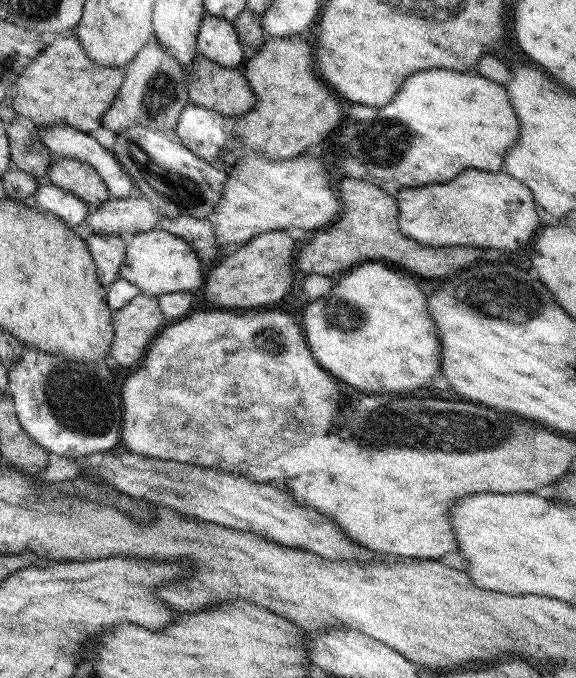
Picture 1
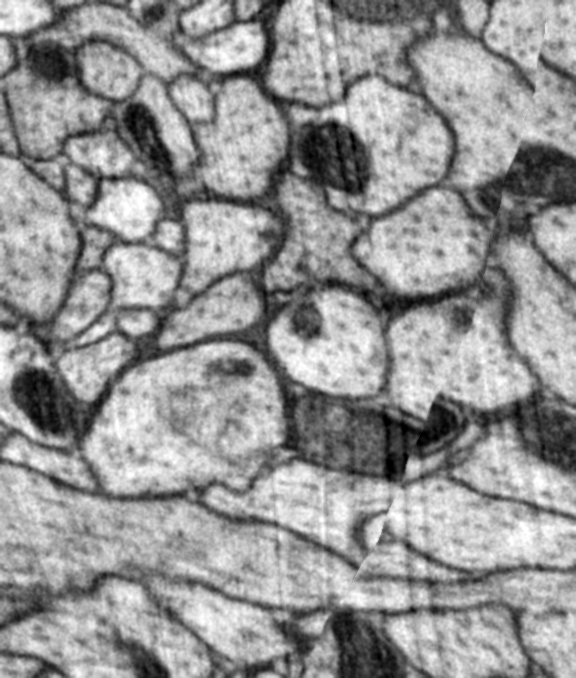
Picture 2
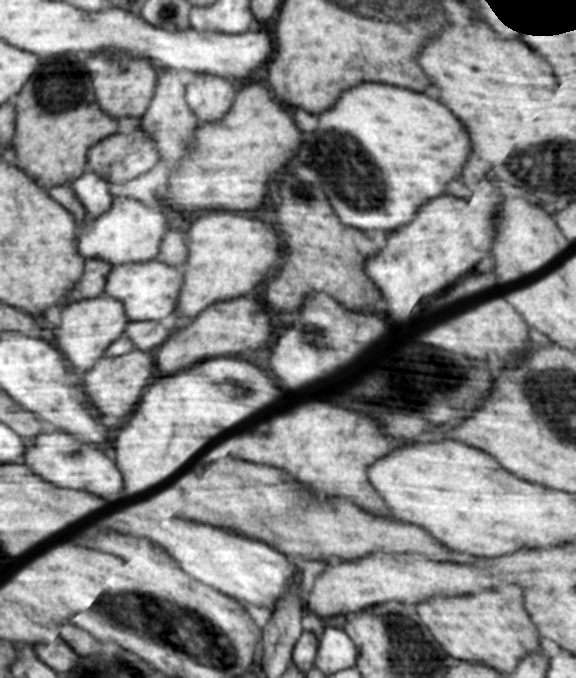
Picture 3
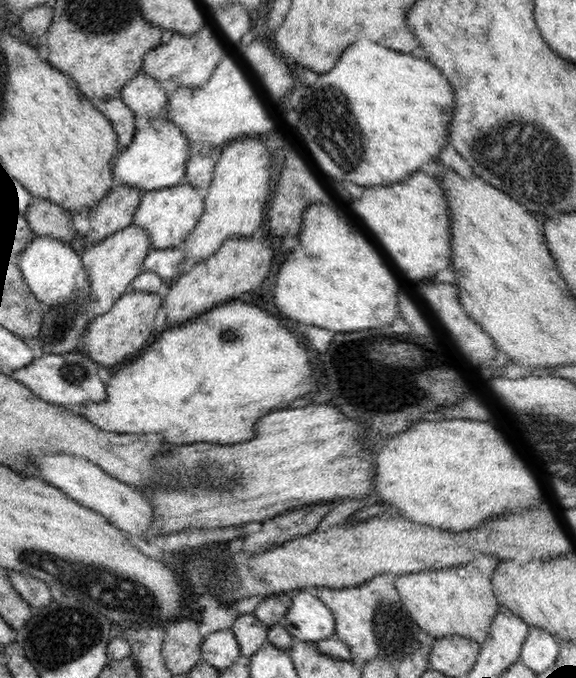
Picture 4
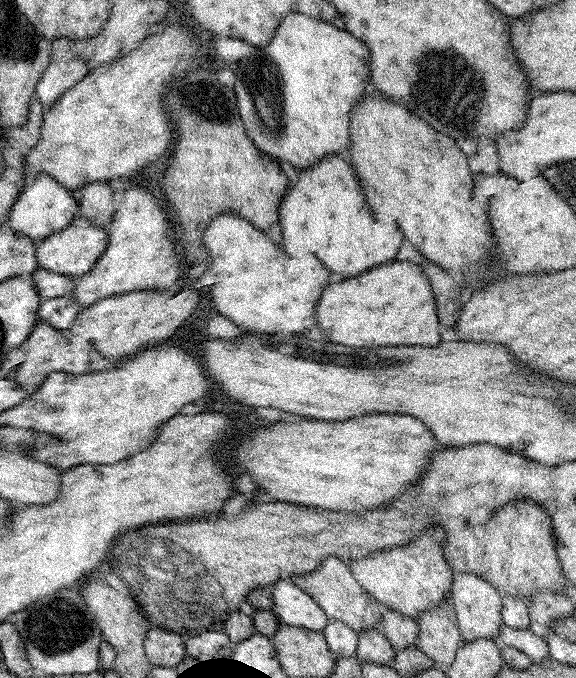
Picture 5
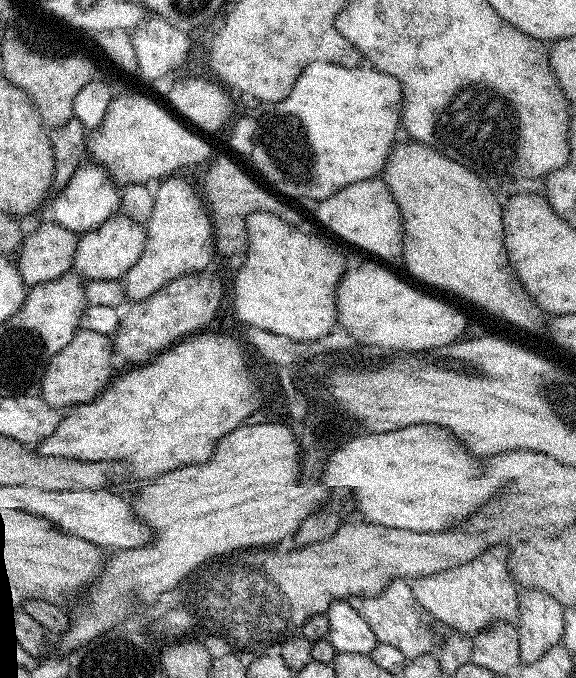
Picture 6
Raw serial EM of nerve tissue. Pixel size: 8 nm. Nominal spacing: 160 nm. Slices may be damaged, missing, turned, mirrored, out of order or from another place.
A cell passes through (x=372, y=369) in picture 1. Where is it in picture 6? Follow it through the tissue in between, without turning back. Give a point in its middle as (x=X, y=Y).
(x=288, y=285)

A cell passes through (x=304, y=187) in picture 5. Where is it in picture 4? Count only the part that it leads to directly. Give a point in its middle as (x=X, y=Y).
(x=397, y=237)

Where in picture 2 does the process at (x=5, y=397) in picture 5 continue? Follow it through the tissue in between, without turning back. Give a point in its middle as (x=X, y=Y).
(x=63, y=467)

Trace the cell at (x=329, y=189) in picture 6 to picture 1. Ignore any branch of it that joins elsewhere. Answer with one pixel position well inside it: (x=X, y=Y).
(x=442, y=122)

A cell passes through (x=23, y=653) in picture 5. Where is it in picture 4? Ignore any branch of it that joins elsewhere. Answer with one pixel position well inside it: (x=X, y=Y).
(x=27, y=677)

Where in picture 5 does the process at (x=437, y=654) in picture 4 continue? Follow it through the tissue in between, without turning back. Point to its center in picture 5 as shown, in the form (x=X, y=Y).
(x=439, y=635)

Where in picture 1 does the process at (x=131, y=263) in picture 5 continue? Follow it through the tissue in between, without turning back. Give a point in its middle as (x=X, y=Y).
(x=260, y=196)

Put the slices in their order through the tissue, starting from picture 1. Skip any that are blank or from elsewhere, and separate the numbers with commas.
1, 2, 3, 4, 6, 5

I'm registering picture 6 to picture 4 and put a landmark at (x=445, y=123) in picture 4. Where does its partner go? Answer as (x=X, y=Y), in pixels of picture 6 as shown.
(x=411, y=120)

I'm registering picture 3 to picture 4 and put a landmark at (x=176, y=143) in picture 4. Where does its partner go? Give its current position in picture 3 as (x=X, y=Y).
(x=134, y=227)

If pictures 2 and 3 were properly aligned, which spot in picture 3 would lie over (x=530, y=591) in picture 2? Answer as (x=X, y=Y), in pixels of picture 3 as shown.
(x=555, y=579)

